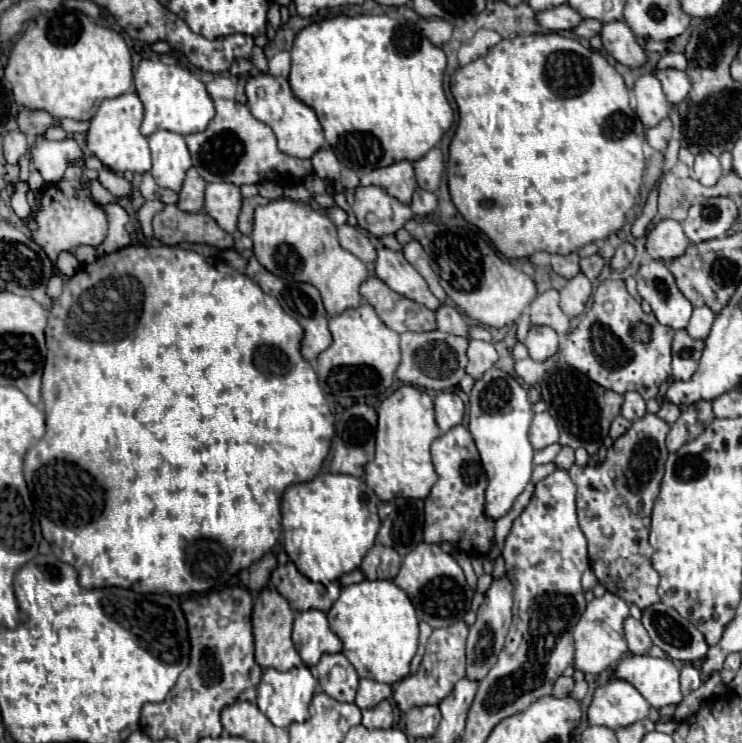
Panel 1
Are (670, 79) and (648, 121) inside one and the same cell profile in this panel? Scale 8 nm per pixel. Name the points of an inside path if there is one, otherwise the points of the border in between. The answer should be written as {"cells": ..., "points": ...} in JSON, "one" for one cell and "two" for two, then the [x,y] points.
{"cells":"two","points":[[655,74],[656,78],[660,81],[660,84],[664,89],[664,94],[666,94],[666,98],[673,105]]}

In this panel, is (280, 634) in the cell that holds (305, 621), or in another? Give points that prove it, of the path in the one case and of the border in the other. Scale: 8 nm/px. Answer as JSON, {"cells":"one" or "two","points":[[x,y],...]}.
{"cells":"two","points":[[295,613],[295,620],[293,621],[293,632],[291,637],[294,646],[298,651],[298,654],[300,654],[300,656],[302,657],[304,664]]}

